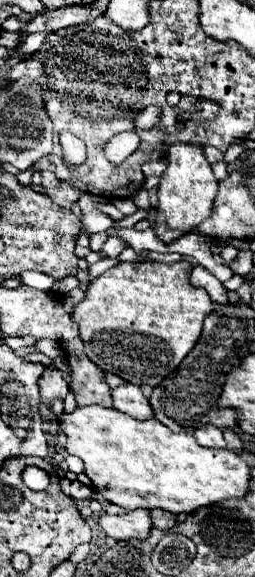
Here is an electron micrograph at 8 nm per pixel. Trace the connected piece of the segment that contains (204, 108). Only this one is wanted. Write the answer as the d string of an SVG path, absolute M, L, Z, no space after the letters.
M201 100L201 102L197 102L197 112L199 112L203 118L207 118L207 120L215 118L217 110L219 110L219 104L215 104L215 102L211 102L211 100Z

